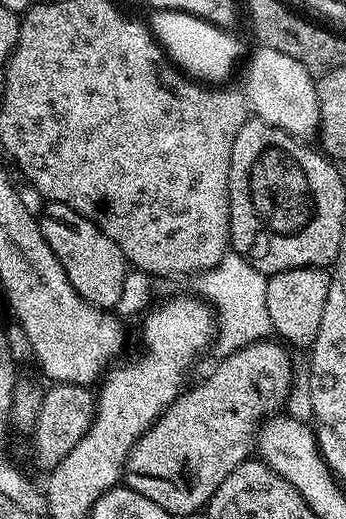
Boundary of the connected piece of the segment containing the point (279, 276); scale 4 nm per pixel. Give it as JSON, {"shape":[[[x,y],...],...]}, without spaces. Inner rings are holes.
{"shape":[[[296,268],[276,272],[267,279],[267,314],[271,314],[273,332],[294,349],[312,349],[319,322],[323,322],[323,306],[327,302],[330,273],[323,268]]]}

